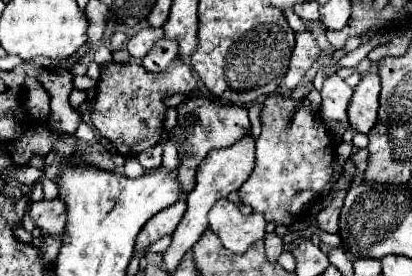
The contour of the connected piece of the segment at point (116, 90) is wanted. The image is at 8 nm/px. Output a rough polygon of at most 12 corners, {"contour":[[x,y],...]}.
{"contour":[[106,63],[92,125],[122,157],[162,139],[164,99],[196,79],[166,71]]}

